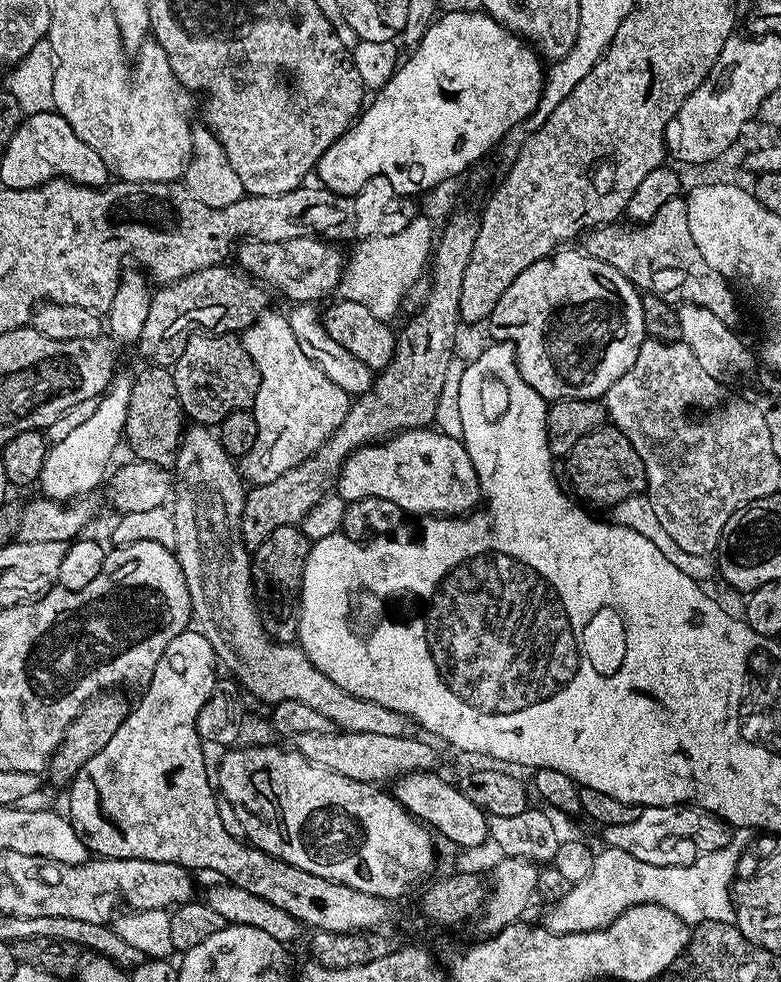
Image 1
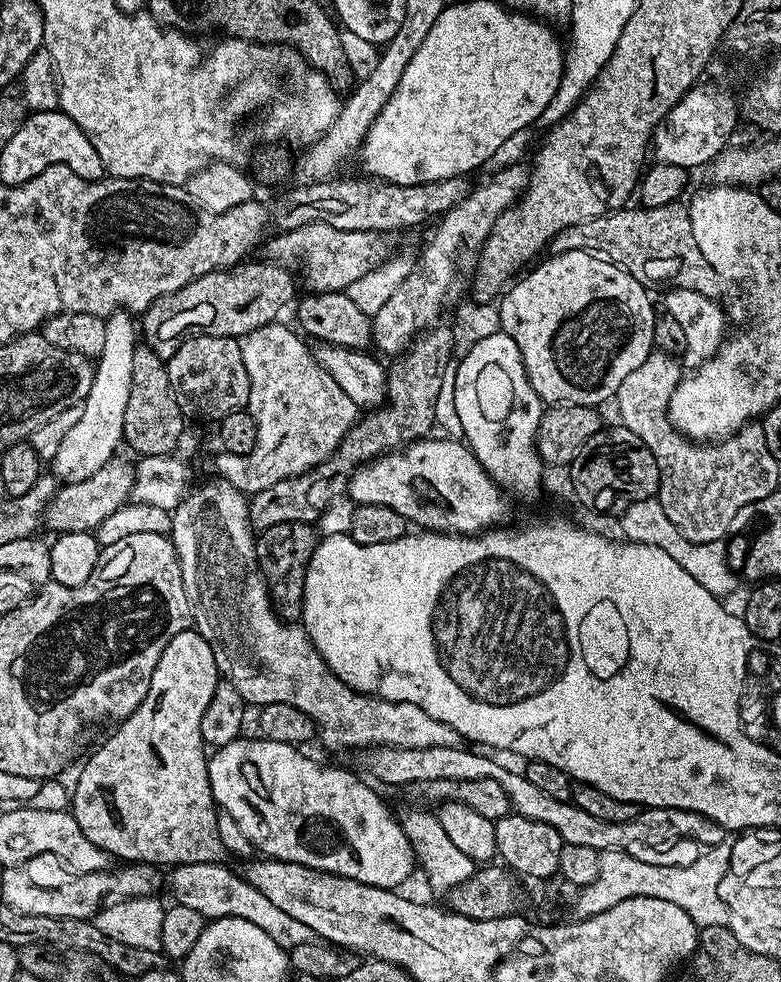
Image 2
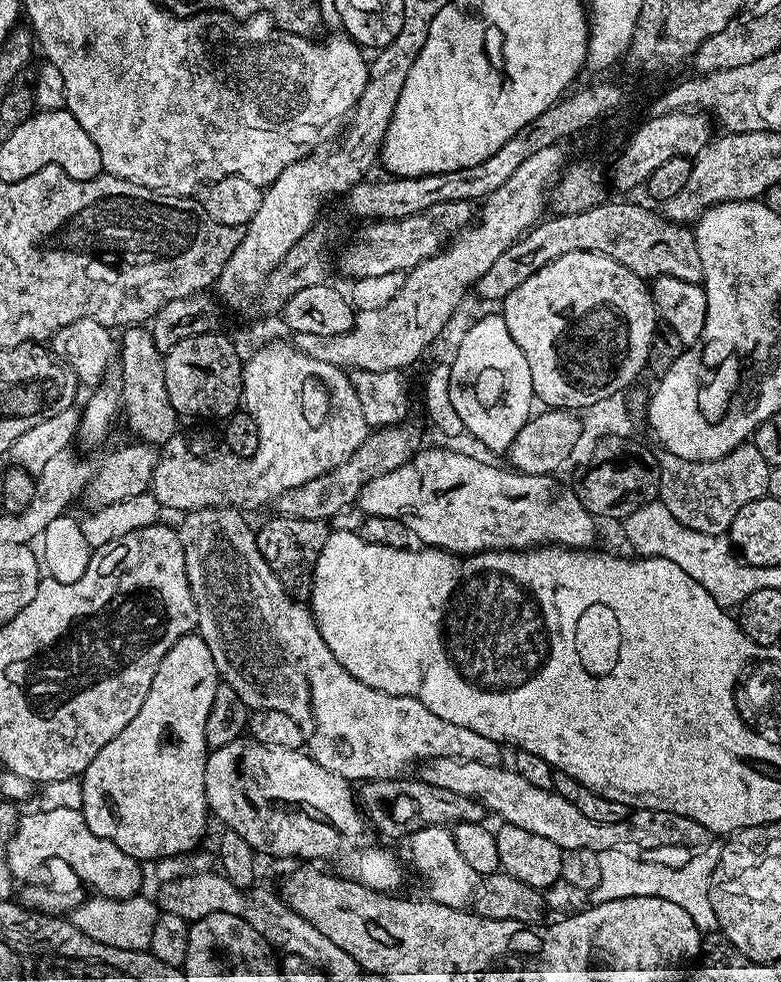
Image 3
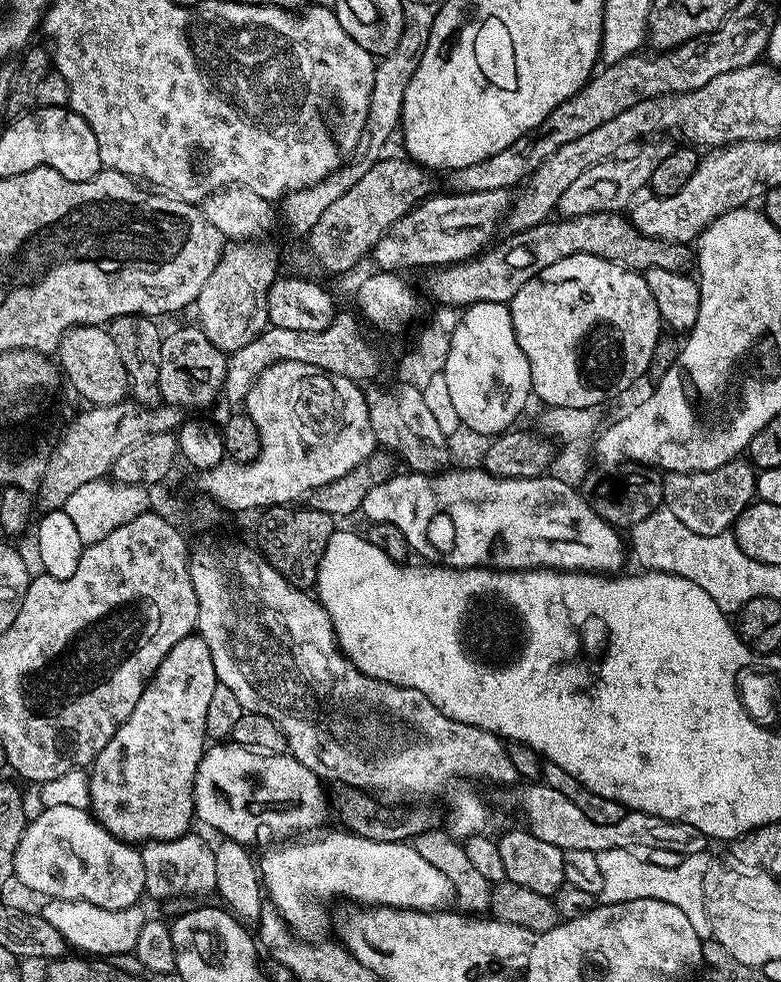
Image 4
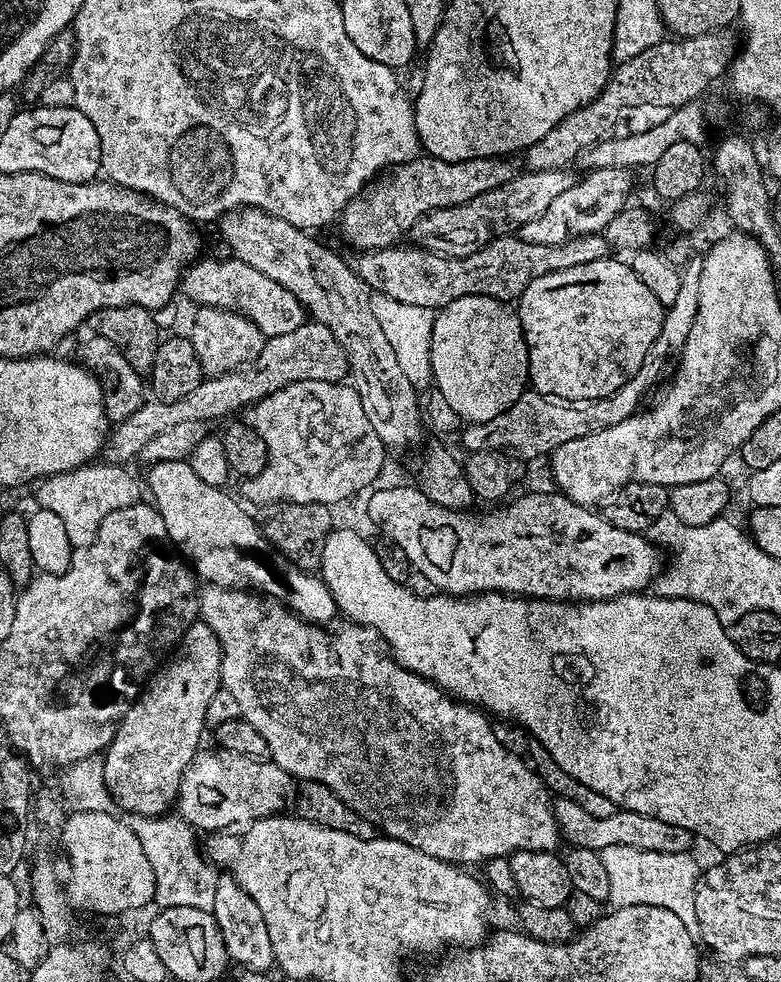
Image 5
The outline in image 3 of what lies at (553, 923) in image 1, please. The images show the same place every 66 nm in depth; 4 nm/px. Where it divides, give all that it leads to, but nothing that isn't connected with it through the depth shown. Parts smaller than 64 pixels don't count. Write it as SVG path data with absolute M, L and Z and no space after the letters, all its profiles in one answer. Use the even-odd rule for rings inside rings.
M713 839L706 848L693 853L693 856L683 866L668 866L650 860L642 860L639 855L623 848L611 848L598 852L598 863L602 870L602 879L590 896L595 903L614 902L618 898L658 897L664 901L675 902L682 906L701 933L715 933L719 929L717 915L709 898L709 882L719 869L719 862L724 846L724 840Z

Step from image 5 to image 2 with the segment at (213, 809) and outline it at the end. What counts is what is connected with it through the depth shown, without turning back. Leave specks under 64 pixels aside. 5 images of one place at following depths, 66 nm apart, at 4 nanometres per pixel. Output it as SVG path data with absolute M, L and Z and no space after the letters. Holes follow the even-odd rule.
M241 738L215 749L208 760L210 790L217 809L238 822L257 853L273 860L298 862L330 874L354 878L379 888L399 889L400 883L417 867L411 844L403 833L393 809L371 788L367 779L359 780L344 768L331 768L303 756L295 744L273 740Z

